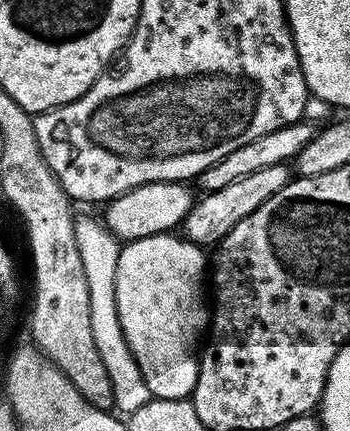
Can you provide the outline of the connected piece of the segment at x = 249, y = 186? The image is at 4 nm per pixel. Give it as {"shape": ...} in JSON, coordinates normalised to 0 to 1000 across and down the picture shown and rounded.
{"shape":[[[791,378],[766,383],[766,392],[743,392],[720,401],[711,411],[686,411],[686,420],[663,420],[643,439],[606,443],[580,450],[531,497],[529,508],[514,520],[514,536],[529,552],[563,564],[580,578],[609,575],[643,545],[663,541],[663,531],[683,513],[697,513],[709,494],[723,494],[729,485],[743,485],[766,457],[800,448],[811,429],[834,413],[834,397],[820,381]]]}

